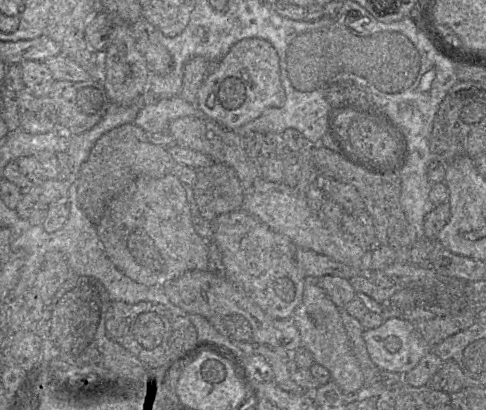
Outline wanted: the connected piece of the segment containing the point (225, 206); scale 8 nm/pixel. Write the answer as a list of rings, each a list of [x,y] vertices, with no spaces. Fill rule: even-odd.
[[[213,162],[198,170],[193,195],[200,216],[213,222],[221,214],[241,209],[244,189],[233,168]]]

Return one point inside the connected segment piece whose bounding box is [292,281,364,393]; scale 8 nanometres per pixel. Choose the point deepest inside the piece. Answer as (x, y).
(318, 320)

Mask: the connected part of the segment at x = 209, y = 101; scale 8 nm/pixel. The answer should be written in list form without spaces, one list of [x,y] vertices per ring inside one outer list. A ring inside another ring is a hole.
[[[247,38],[233,45],[223,59],[212,67],[197,94],[197,107],[206,117],[228,130],[235,130],[262,115],[267,108],[279,108],[285,103],[281,83],[279,56],[273,45],[260,38]]]

